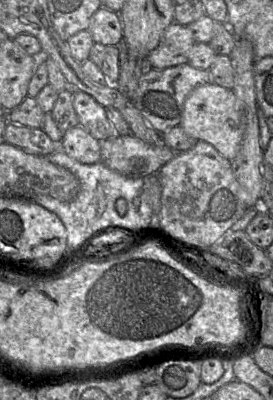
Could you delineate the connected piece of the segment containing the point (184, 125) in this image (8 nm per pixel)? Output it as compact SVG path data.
M212 82L195 87L184 101L179 126L194 140L211 144L229 161L232 161L239 151L243 137L242 114L231 89Z

